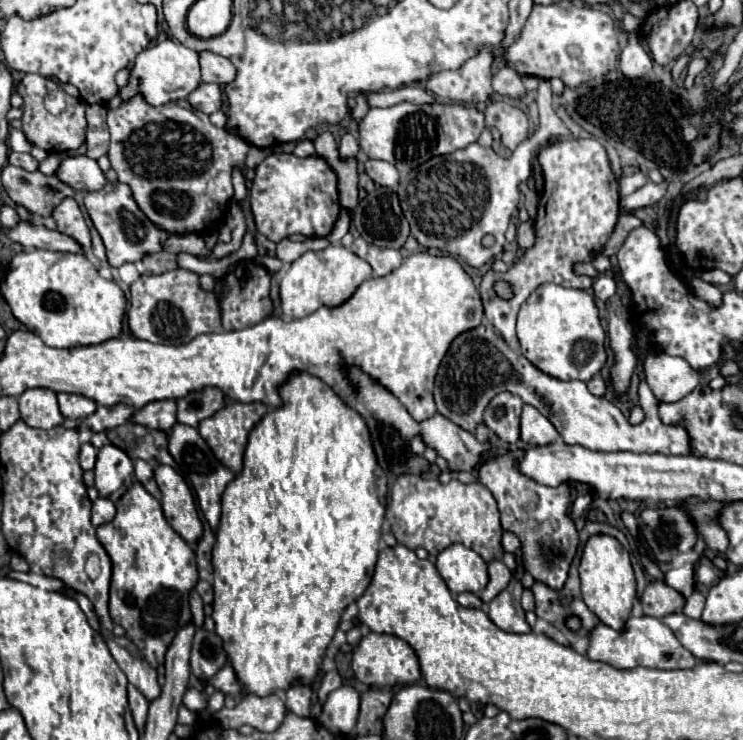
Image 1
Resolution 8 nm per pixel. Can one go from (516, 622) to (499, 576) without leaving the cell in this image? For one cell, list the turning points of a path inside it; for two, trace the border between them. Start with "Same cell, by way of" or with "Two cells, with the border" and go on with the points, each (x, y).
Two cells, with the border (486, 612), (489, 603), (514, 578)

